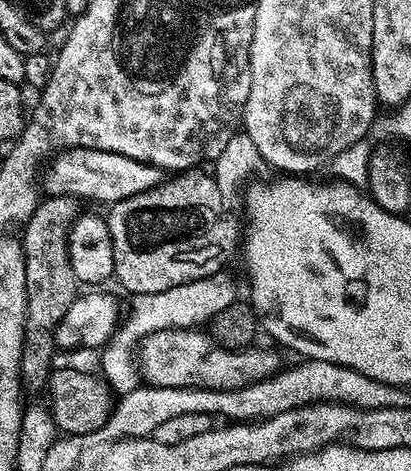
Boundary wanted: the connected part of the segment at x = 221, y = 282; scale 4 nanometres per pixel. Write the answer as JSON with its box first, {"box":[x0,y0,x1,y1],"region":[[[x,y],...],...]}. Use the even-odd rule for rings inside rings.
{"box":[101,272,238,391],"region":[[[230,272],[192,280],[188,284],[168,288],[168,292],[137,295],[133,299],[135,314],[126,322],[126,331],[122,334],[122,342],[111,341],[101,351],[101,377],[108,383],[111,391],[135,390],[140,385],[140,366],[136,361],[135,351],[134,354],[130,351],[130,345],[133,342],[141,343],[154,330],[184,330],[201,327],[203,324],[209,323],[210,319],[215,318],[220,312],[224,312],[224,308],[228,308],[228,304],[232,304],[238,297],[238,290],[234,287],[234,278]]]}

